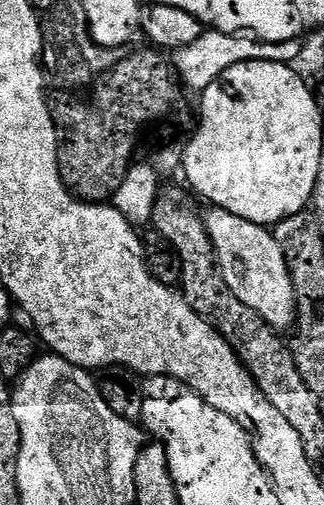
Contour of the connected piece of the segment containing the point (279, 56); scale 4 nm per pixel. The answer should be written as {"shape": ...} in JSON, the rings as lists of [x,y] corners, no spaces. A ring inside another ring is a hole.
{"shape":[[[204,31],[200,39],[194,43],[188,43],[182,49],[173,50],[172,69],[175,74],[190,89],[201,91],[210,82],[216,80],[225,69],[239,65],[241,61],[280,61],[293,62],[293,57],[298,53],[297,40],[293,41],[260,41],[251,39],[246,35],[231,35],[217,31]],[[182,76],[182,77],[181,77]]]}

